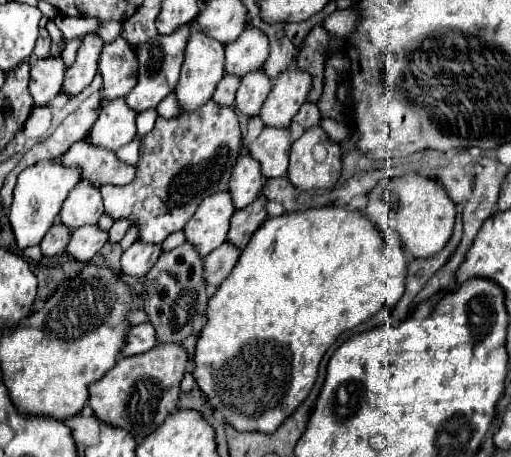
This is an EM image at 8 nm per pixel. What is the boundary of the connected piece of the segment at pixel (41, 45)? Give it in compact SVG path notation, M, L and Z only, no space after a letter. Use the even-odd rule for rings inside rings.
M42 27L40 37L36 41L36 47L34 47L34 55L40 59L46 59L46 57L50 57L50 47L52 47L52 39L50 39L46 27Z

